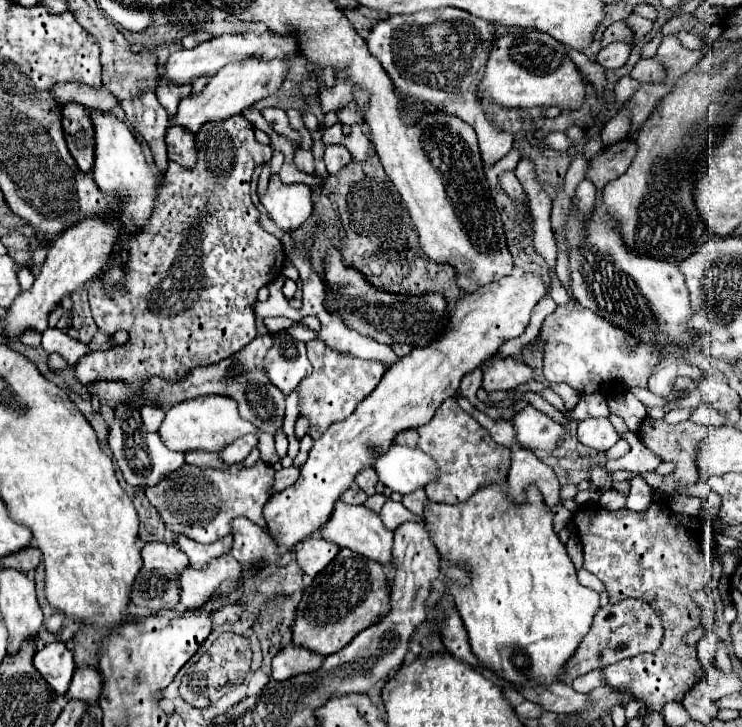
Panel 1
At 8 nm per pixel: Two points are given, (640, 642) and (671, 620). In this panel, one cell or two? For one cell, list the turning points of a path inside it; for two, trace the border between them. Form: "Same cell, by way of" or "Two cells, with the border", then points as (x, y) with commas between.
Two cells, with the border (609, 667), (614, 663), (618, 663), (618, 661), (623, 661), (642, 653), (654, 652), (661, 645), (663, 627), (656, 610), (646, 601), (634, 599)

